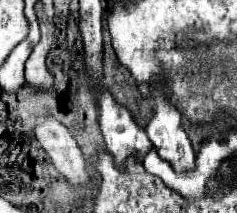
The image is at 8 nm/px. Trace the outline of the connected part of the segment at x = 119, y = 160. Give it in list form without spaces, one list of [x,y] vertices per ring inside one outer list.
[[[101,89],[97,109],[99,109],[99,125],[105,139],[105,147],[113,157],[115,167],[123,169],[129,157],[141,163],[143,157],[153,147],[149,145],[147,133],[141,127],[137,127],[129,111],[121,107],[105,89]]]

